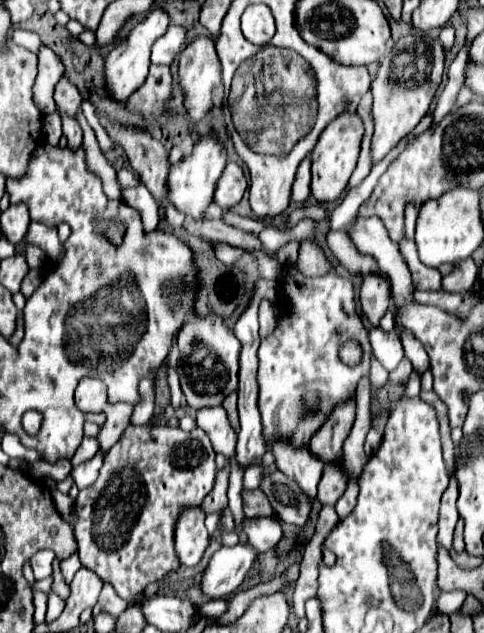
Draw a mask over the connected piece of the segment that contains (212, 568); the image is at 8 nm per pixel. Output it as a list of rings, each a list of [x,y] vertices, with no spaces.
[[[221,547],[207,563],[201,577],[201,591],[209,601],[231,597],[253,565],[255,551],[251,547]]]

